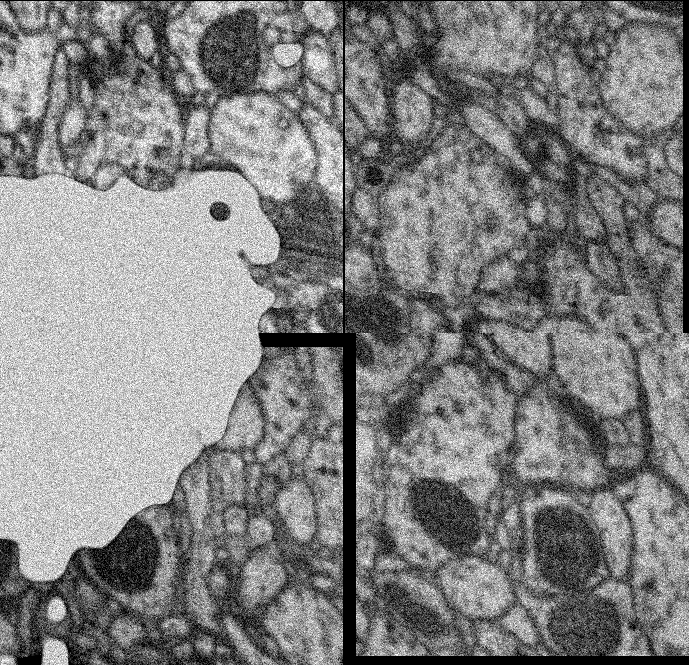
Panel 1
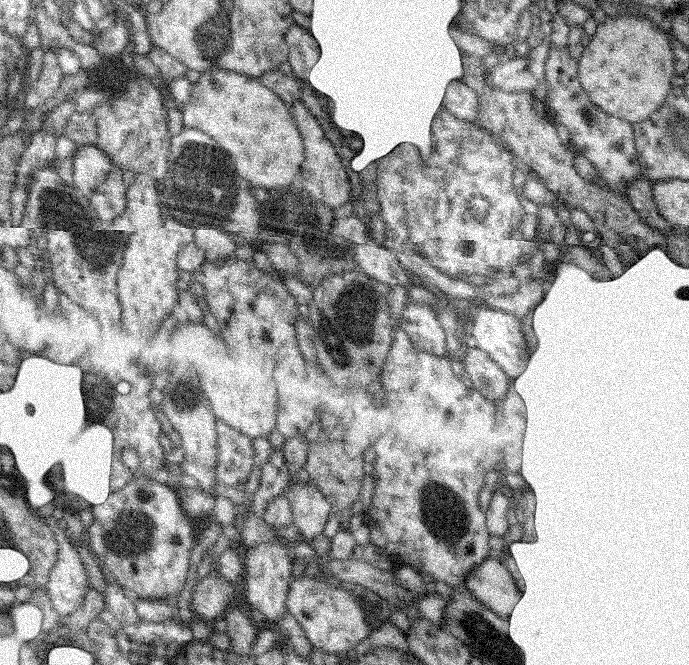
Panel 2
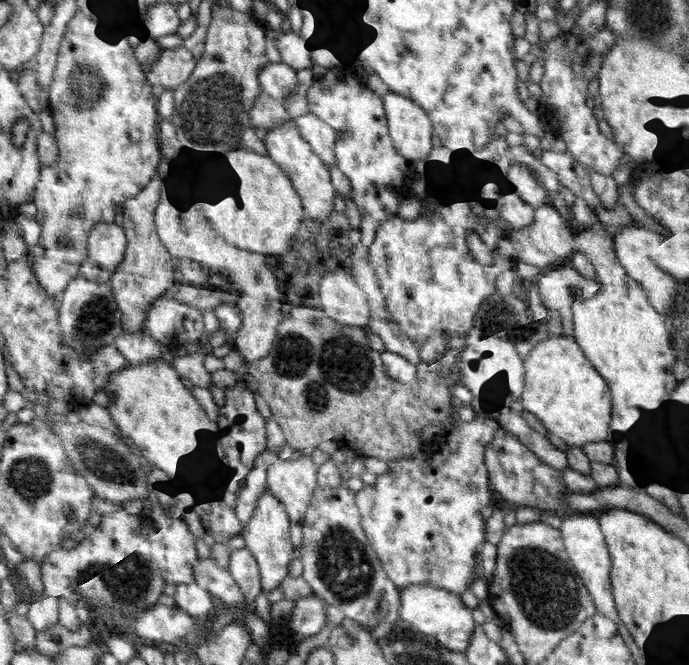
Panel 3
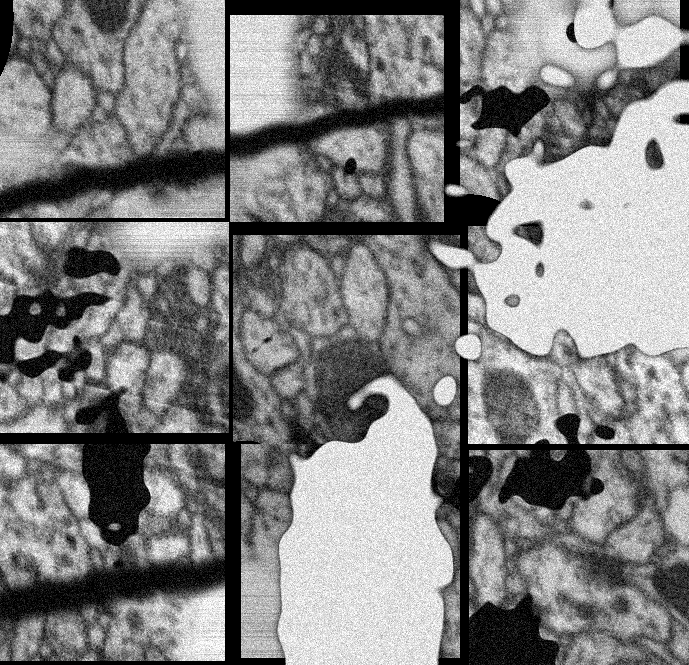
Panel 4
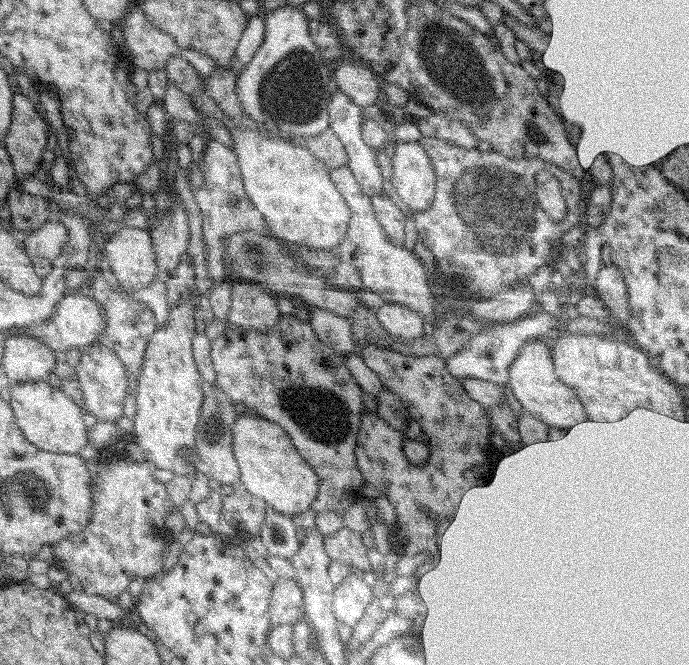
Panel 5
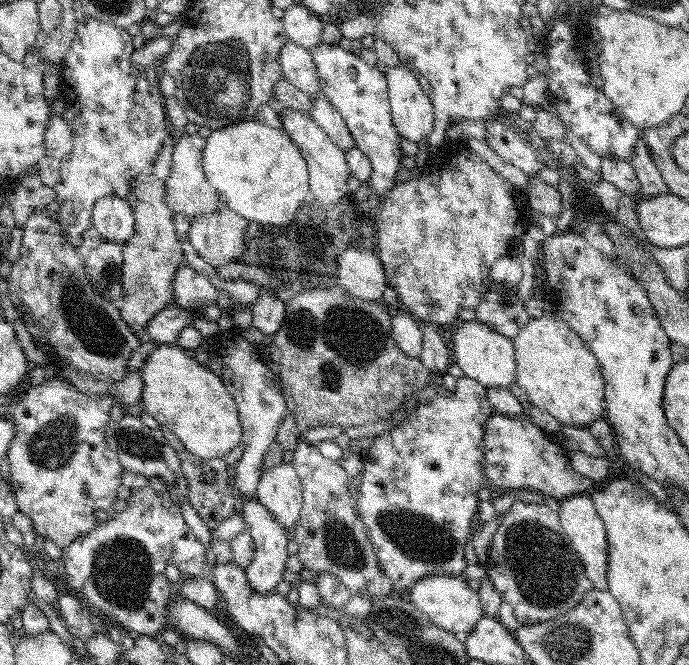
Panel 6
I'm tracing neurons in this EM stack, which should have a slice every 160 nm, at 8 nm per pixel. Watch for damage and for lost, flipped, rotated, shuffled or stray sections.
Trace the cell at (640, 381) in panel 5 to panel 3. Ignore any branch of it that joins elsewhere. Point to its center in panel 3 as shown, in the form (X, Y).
(573, 401)

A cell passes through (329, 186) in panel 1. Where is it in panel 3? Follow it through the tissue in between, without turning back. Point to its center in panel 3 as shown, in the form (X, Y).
(311, 177)

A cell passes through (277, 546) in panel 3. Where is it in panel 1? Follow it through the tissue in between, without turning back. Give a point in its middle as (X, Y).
(263, 578)

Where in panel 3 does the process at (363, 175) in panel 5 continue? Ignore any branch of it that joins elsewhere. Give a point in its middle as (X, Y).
(278, 80)

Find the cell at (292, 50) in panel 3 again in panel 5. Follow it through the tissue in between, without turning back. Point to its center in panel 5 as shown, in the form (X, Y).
(361, 84)

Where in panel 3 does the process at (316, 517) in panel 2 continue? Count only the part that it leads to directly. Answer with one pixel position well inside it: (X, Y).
(293, 483)

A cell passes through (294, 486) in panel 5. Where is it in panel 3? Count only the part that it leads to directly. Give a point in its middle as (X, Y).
(171, 430)

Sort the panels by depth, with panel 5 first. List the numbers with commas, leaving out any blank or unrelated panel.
5, 4, 2, 1, 6, 3

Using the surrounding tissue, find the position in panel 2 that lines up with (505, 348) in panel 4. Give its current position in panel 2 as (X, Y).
(454, 124)

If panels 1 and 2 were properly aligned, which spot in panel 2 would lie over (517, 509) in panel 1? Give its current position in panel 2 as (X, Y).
(511, 505)

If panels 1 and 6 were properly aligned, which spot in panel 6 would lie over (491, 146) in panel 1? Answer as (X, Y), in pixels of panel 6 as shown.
(490, 155)

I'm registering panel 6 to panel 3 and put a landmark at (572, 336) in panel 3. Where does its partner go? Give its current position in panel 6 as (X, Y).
(560, 310)

